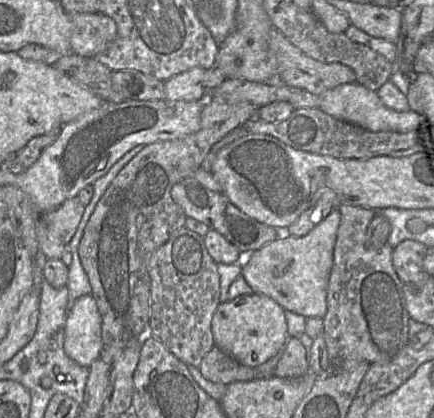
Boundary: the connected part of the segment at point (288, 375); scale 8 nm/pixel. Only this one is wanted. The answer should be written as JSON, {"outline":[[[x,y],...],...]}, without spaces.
{"outline":[[[298,337],[289,338],[273,376],[283,379],[297,379],[304,376],[308,371],[304,346]]]}

